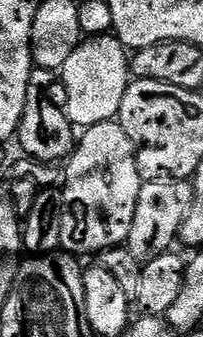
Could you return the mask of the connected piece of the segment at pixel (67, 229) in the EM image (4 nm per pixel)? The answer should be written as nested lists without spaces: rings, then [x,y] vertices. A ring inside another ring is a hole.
[[[117,121],[85,127],[86,134],[77,139],[76,145],[65,163],[66,183],[60,186],[62,219],[60,220],[61,249],[67,254],[97,256],[113,246],[122,246],[132,232],[132,220],[136,216],[136,200],[140,196],[142,177],[136,168],[136,152],[132,140]]]

